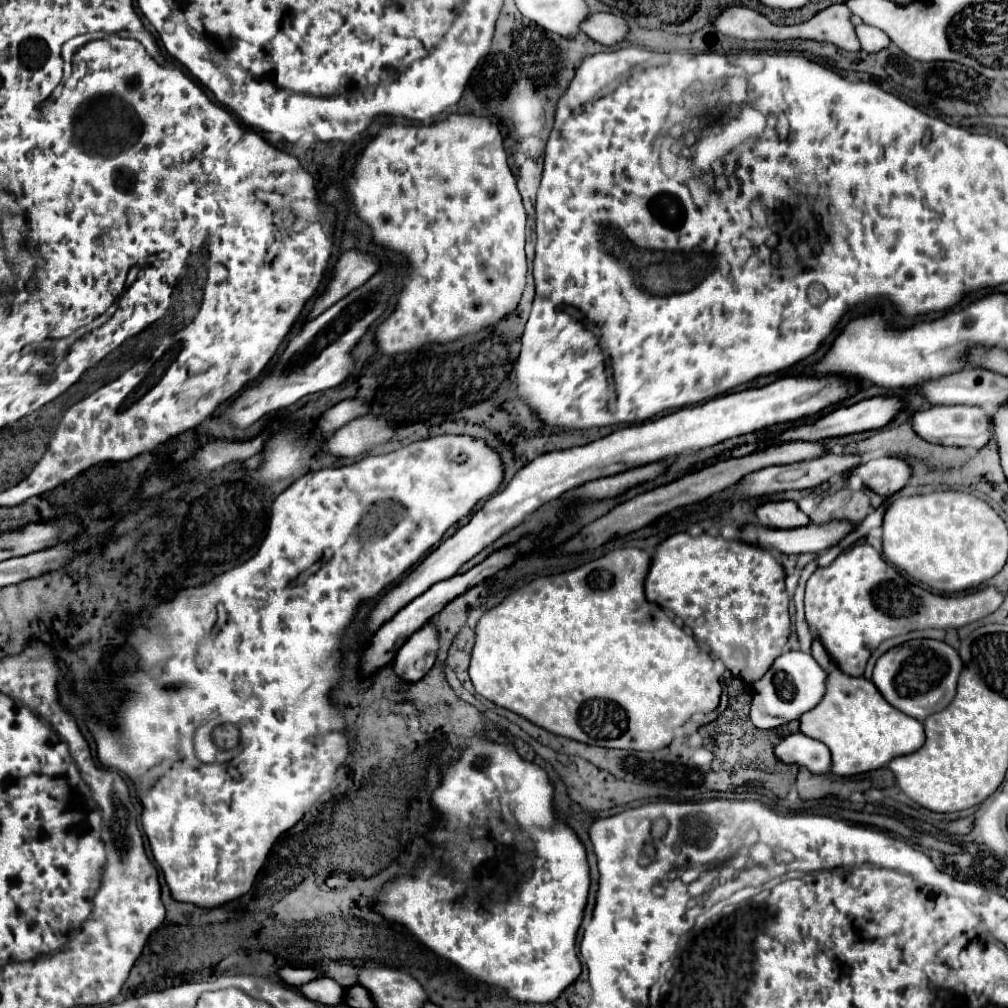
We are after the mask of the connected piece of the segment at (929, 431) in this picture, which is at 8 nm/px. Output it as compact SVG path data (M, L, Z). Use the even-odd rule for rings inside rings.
M931 406L911 414L911 428L925 442L973 450L987 444L991 434L991 418L983 408L977 406Z

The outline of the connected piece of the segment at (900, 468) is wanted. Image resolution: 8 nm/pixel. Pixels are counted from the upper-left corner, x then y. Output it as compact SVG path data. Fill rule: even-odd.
M879 458L879 460L869 460L869 462L863 462L861 466L857 466L853 472L861 476L861 480L863 480L863 484L865 484L867 488L871 488L873 492L877 492L877 494L881 494L881 496L891 496L891 494L895 494L895 492L901 490L901 488L909 482L909 478L911 478L911 466L909 466L903 458Z

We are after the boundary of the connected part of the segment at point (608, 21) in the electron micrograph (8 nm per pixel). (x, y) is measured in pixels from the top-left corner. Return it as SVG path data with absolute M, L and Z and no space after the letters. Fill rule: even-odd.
M591 14L583 24L581 30L595 42L603 46L613 46L625 40L629 32L629 24L613 14Z

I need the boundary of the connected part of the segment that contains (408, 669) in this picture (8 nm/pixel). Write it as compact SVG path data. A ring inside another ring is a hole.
M429 620L399 650L399 654L395 658L395 664L393 664L395 672L405 680L417 682L435 664L437 650L439 650L439 632Z

